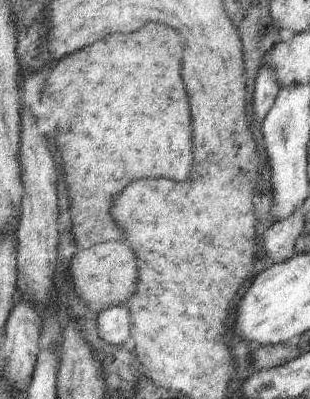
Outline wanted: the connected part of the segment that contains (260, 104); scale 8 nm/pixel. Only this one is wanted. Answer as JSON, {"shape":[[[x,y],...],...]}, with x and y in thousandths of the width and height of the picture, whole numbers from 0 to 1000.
{"shape":[[[848,160],[826,185],[810,233],[810,288],[839,308],[871,273],[900,218],[881,195],[881,180]]]}

